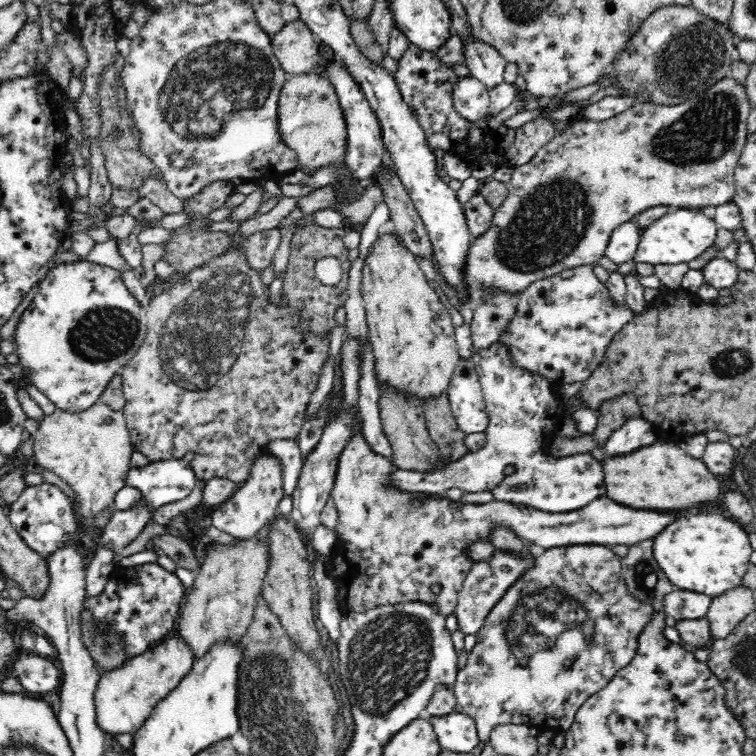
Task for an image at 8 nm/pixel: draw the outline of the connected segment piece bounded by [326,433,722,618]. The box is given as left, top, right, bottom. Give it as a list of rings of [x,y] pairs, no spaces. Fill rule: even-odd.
[[[356,433],[339,456],[336,480],[330,498],[337,508],[339,516],[336,527],[336,547],[326,567],[327,575],[337,588],[335,599],[341,610],[351,608],[351,610],[364,612],[364,610],[380,606],[380,604],[421,600],[437,604],[439,612],[448,618],[455,612],[464,579],[470,572],[470,566],[475,563],[466,555],[465,549],[475,540],[488,538],[490,528],[496,524],[513,530],[515,534],[526,539],[540,551],[570,547],[571,544],[604,544],[608,547],[624,544],[630,546],[642,542],[642,540],[653,539],[668,524],[672,524],[674,520],[678,520],[688,513],[718,512],[720,514],[720,510],[722,510],[717,502],[702,502],[702,506],[694,504],[694,506],[682,508],[682,510],[646,510],[618,504],[606,496],[600,496],[600,498],[588,502],[586,506],[570,512],[546,512],[525,504],[496,500],[479,505],[458,506],[450,499],[446,500],[446,496],[443,494],[440,498],[420,501],[418,498],[412,499],[408,492],[398,492],[384,487],[388,474],[390,474],[390,468],[395,468],[392,460],[372,451],[363,433]],[[433,584],[441,586],[441,591],[437,595],[430,591],[430,586]]]

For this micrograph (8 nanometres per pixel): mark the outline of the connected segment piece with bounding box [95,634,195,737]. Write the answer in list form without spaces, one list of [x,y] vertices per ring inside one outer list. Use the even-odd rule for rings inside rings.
[[[167,635],[160,643],[132,657],[121,667],[102,672],[95,690],[98,726],[109,737],[125,732],[135,733],[150,716],[154,707],[190,672],[194,661],[191,646],[181,636]]]

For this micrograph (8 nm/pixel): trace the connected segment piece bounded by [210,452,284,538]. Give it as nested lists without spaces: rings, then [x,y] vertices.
[[[265,452],[252,462],[247,480],[239,484],[234,494],[212,511],[210,526],[232,534],[235,538],[256,536],[268,520],[278,515],[278,502],[282,498],[284,498],[284,487],[281,460]]]

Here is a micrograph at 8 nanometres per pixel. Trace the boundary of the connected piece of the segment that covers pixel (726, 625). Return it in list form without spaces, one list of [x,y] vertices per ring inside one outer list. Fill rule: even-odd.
[[[743,584],[713,597],[709,611],[705,614],[710,623],[710,637],[714,640],[726,638],[736,624],[750,614],[754,602],[753,590]]]

